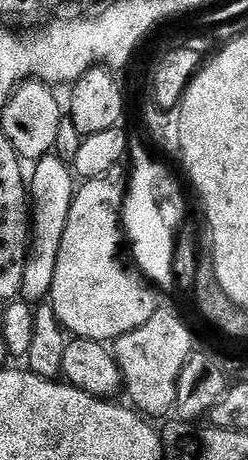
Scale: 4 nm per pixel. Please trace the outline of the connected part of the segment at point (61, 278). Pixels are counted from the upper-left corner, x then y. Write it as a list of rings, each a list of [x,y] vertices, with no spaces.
[[[118,168],[83,181],[69,207],[69,223],[65,223],[65,236],[61,238],[49,304],[72,338],[113,343],[121,335],[137,331],[141,323],[149,323],[157,308],[156,290],[142,276],[134,277],[123,262],[123,206],[129,178],[123,172]]]

